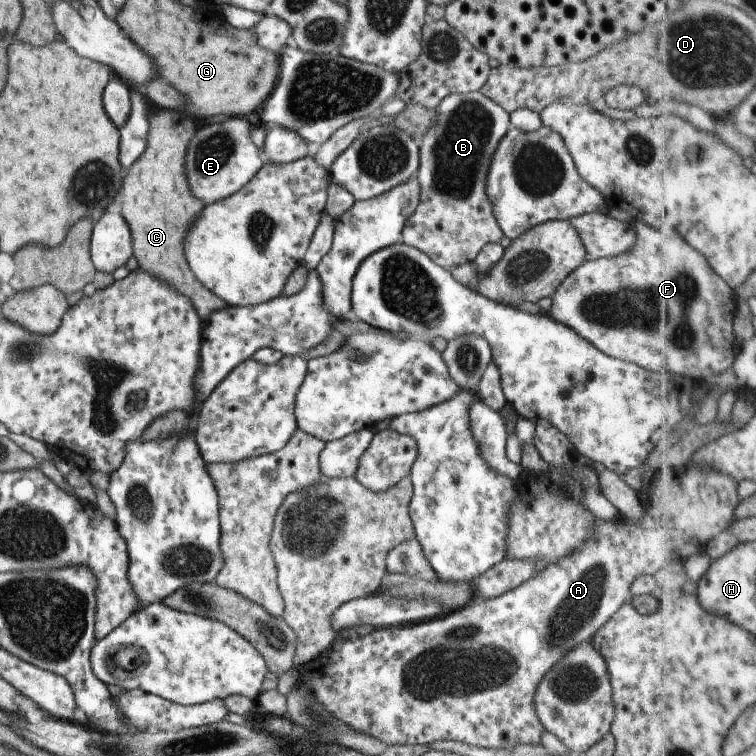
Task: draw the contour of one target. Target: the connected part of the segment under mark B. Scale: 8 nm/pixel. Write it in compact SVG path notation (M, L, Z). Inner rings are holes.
M481 90L466 94L449 94L436 108L437 121L423 136L419 147L419 167L416 172L421 186L419 203L406 221L401 235L403 243L421 250L432 262L445 269L464 263L474 263L478 253L488 243L499 243L504 237L496 222L491 200L485 191L487 172L493 152L510 130L509 114Z

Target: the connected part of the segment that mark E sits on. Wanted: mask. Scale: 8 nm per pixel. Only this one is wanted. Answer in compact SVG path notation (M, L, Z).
M229 116L223 122L202 126L192 142L188 143L185 170L189 187L193 195L205 206L240 190L263 167L265 160L261 149L253 141L253 128L254 126L244 117Z

